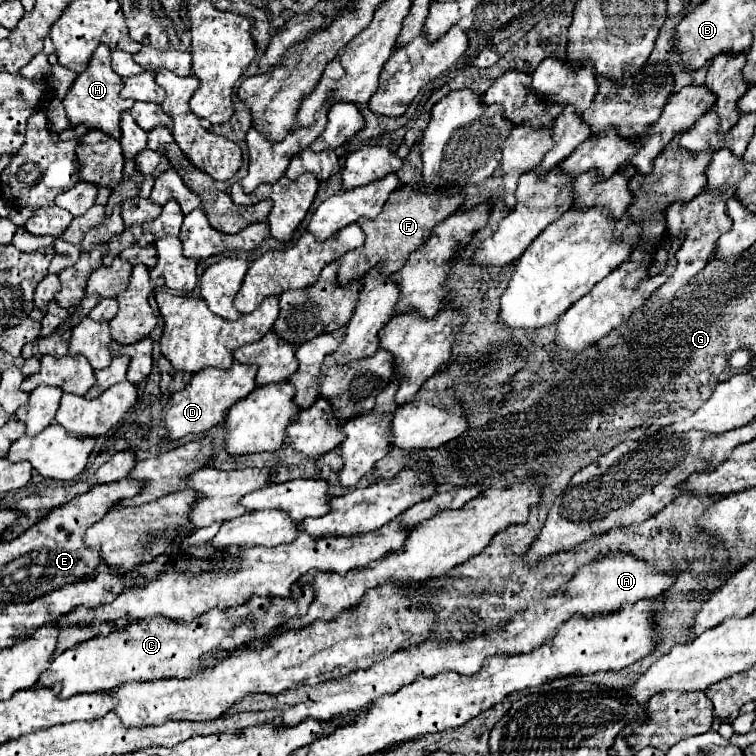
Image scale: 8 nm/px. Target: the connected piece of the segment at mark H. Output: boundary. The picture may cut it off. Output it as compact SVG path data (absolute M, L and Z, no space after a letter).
M99 45L91 57L87 69L77 75L71 91L63 99L65 115L71 121L71 125L85 125L89 129L97 129L97 131L103 131L103 133L119 139L121 137L119 117L123 111L129 111L135 103L131 99L121 99L121 95L119 95L121 87L123 87L123 79L111 69L111 49Z

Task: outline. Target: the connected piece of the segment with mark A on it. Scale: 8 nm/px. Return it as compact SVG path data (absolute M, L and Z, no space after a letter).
M613 555L613 557L603 557L603 559L615 559L615 563L611 561L611 567L603 567L605 571L593 571L591 565L579 569L573 577L573 581L569 581L565 587L561 587L555 595L551 595L547 601L541 603L533 603L529 605L523 613L517 613L513 621L509 621L505 627L493 627L489 631L485 631L483 635L475 635L473 639L467 639L463 643L437 643L437 641L425 641L419 645L410 646L401 649L371 665L367 669L358 669L341 677L339 679L331 679L325 683L319 683L316 686L303 685L295 689L287 689L279 695L249 695L247 699L235 703L235 707L231 707L231 713L239 713L239 711L263 711L263 709L281 709L283 715L281 719L275 719L275 725L293 725L299 723L301 719L313 717L319 721L327 721L335 715L345 715L349 711L355 711L359 707L369 705L371 701L383 697L383 695L393 695L395 691L399 691L399 687L409 685L417 679L423 677L435 677L439 673L447 673L447 671L455 671L461 675L471 675L475 671L479 671L483 657L493 657L493 655L517 655L517 653L527 653L535 647L539 647L541 643L553 639L557 627L565 621L569 621L575 615L583 615L583 617L591 617L595 613L609 613L619 609L621 605L635 605L641 599L653 599L663 595L677 579L679 571L661 571L651 567L645 561L639 561L633 555Z

